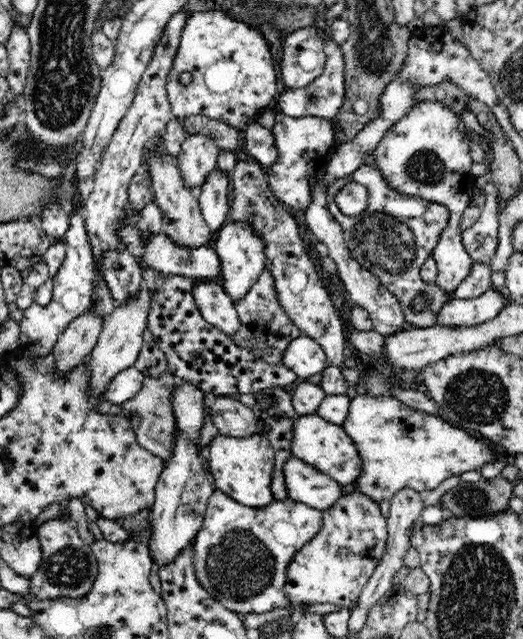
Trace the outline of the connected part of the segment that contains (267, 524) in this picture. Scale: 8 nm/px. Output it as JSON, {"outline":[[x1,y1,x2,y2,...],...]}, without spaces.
{"outline":[[214,490,206,509,200,531,192,541,195,577,198,582,230,611,243,616,245,613,266,613,274,607,286,607,291,601,285,594,286,571,296,552,306,545,323,523,323,511,305,504,284,499,266,507,254,508,241,505,220,490]]}

